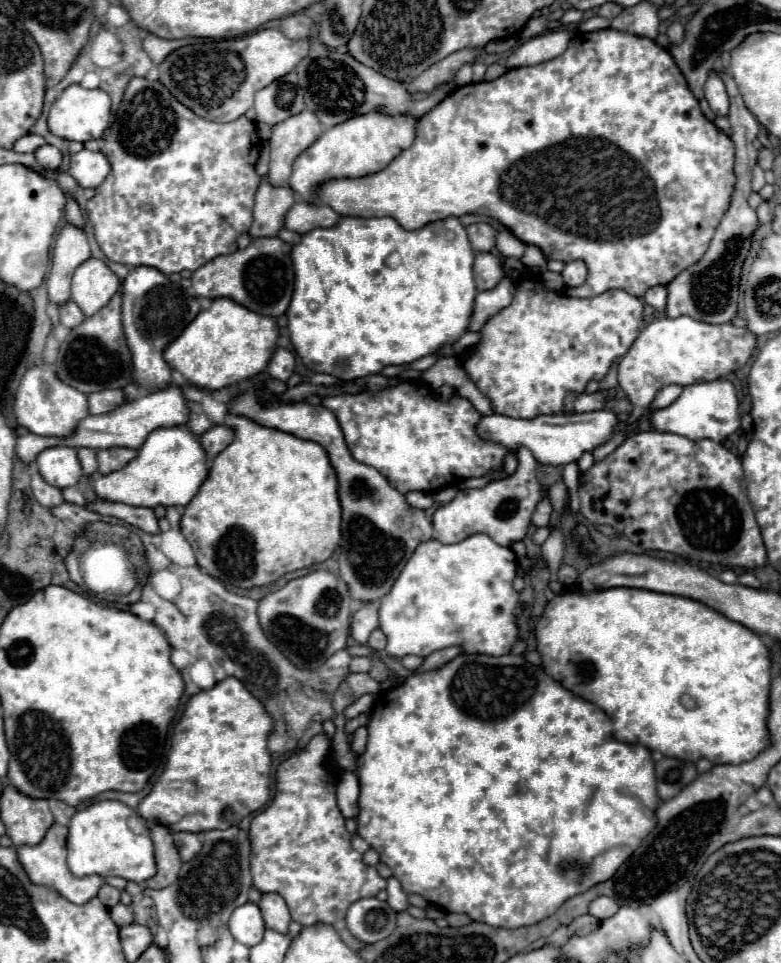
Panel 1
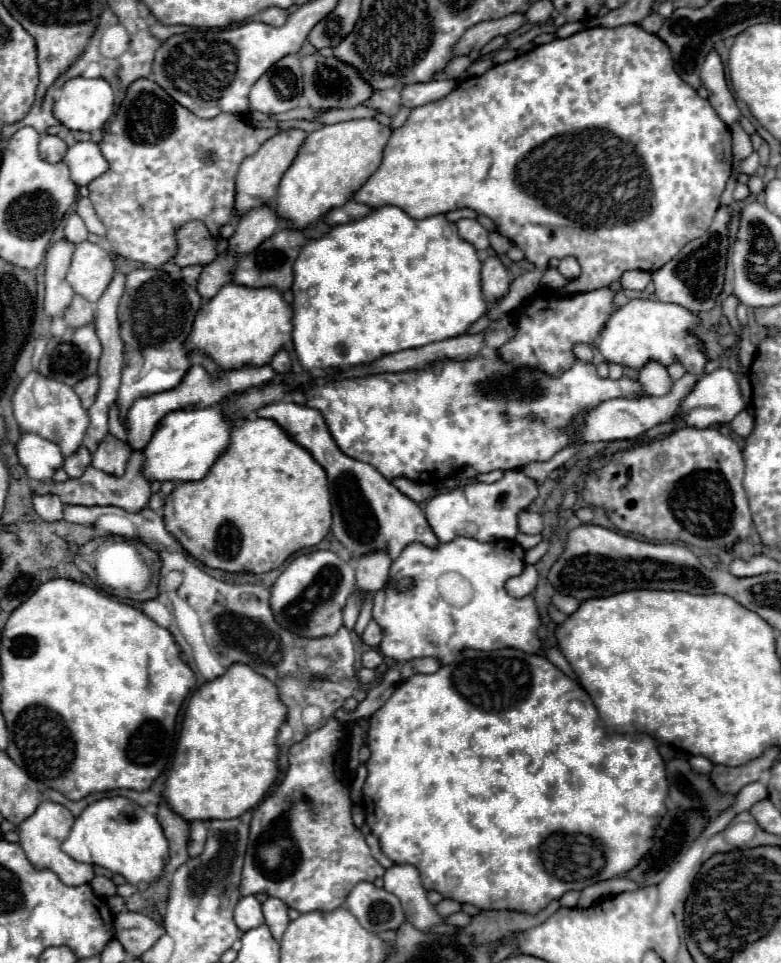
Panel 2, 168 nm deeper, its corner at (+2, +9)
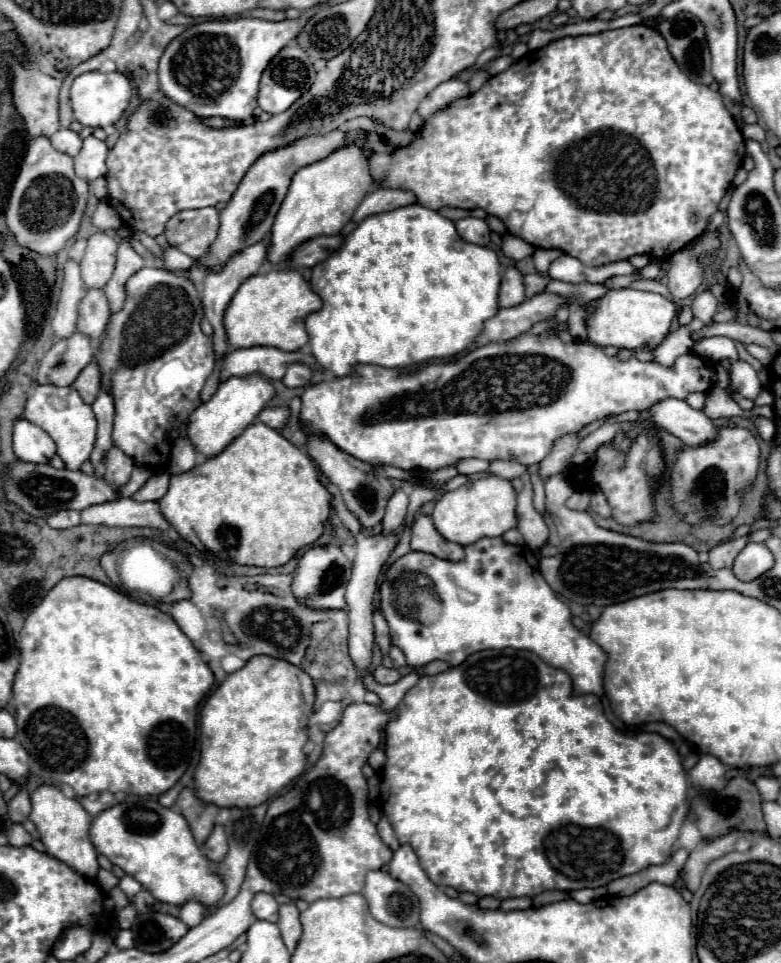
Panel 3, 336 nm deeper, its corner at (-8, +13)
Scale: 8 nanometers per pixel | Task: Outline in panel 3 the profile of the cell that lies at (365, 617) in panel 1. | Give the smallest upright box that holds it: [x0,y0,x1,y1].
[383,490,409,534]

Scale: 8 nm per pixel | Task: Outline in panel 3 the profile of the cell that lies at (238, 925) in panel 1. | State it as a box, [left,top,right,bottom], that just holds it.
[251,894,279,922]

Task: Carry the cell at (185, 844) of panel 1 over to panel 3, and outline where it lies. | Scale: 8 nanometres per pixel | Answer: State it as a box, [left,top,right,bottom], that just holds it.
[203,824,227,862]

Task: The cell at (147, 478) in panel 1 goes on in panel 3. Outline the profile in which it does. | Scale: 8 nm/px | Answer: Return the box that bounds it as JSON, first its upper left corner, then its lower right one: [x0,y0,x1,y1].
[187,374,275,458]

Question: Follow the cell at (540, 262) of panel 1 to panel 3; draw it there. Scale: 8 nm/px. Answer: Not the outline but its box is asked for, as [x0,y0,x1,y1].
[503,234,535,260]

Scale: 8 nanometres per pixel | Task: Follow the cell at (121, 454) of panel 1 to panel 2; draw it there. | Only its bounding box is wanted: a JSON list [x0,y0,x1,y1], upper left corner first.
[91,434,131,476]

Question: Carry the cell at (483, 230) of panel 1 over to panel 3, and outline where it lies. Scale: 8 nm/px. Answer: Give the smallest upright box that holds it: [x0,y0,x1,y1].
[455,218,491,246]

